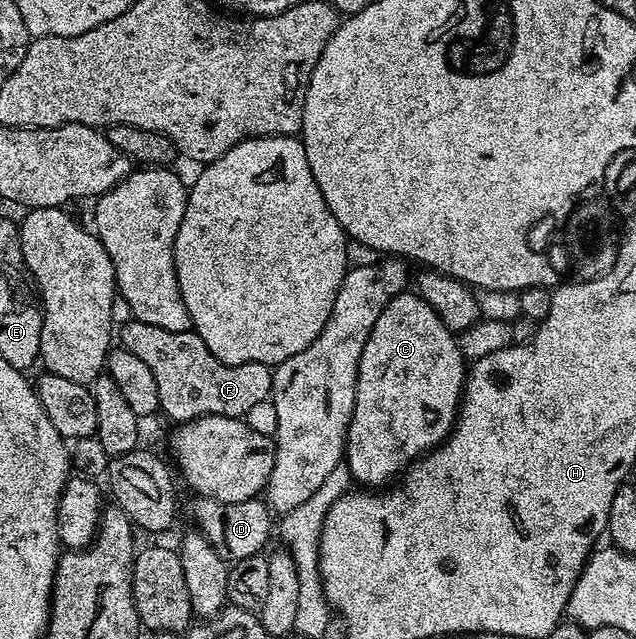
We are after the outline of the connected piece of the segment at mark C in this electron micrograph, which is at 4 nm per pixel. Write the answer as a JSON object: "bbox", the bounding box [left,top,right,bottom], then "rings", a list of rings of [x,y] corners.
{"bbox":[344,293,468,489],"rings":[[[403,293],[388,301],[384,313],[376,317],[372,333],[368,333],[358,366],[354,416],[346,434],[344,456],[351,480],[366,489],[385,488],[391,481],[397,480],[414,460],[443,443],[458,417],[467,370],[468,363],[455,332],[446,328],[428,301],[416,293]]]}

